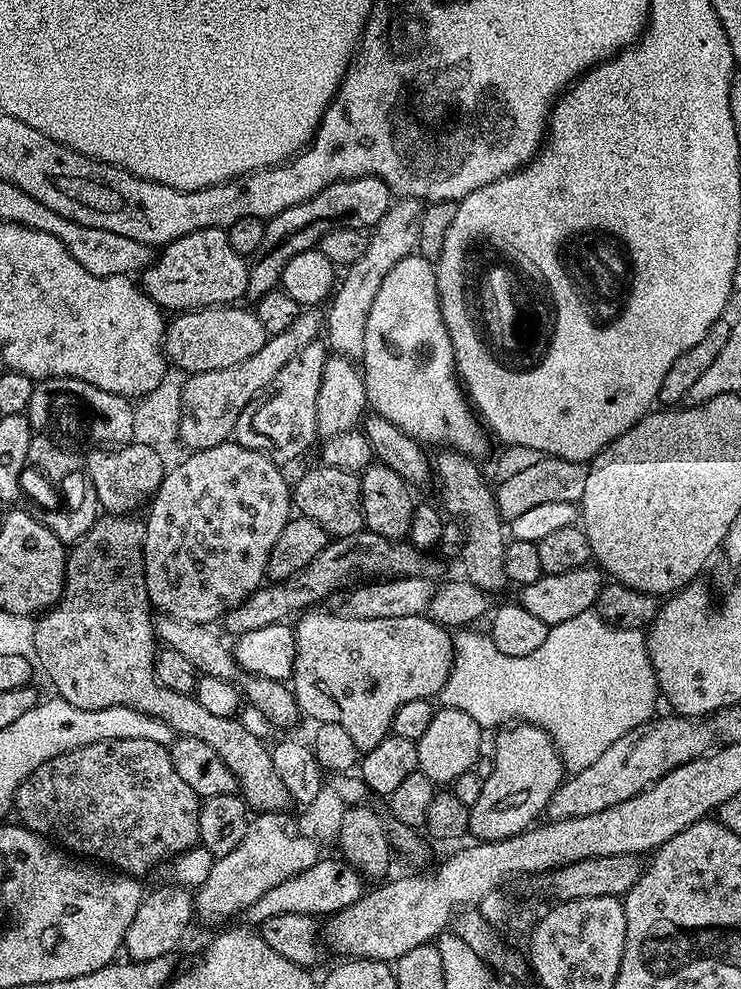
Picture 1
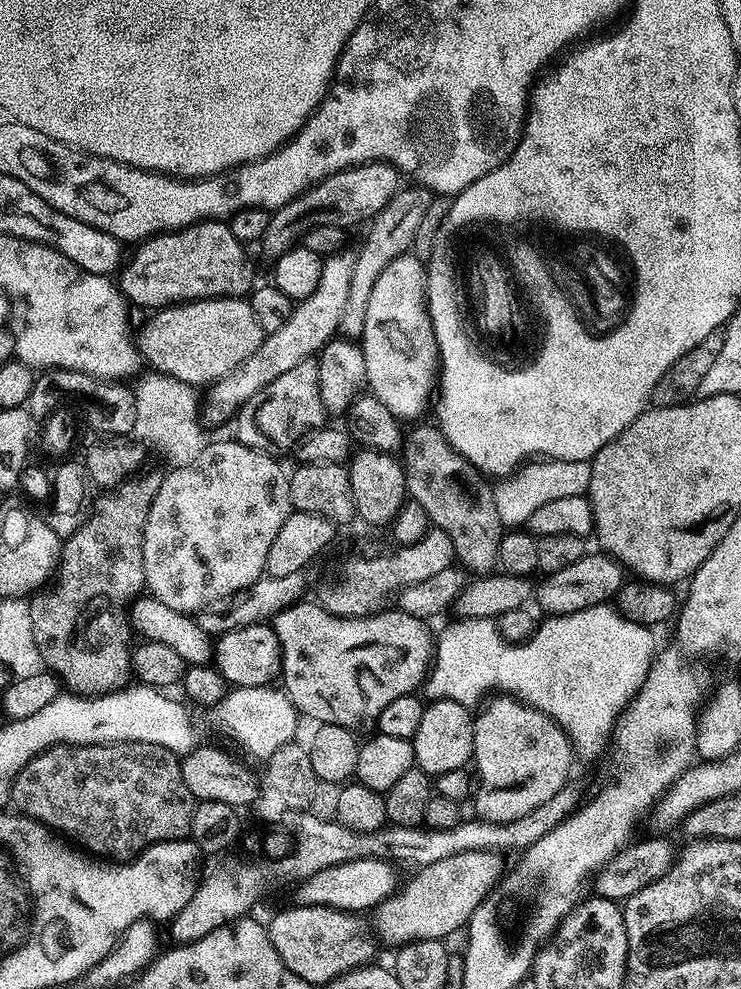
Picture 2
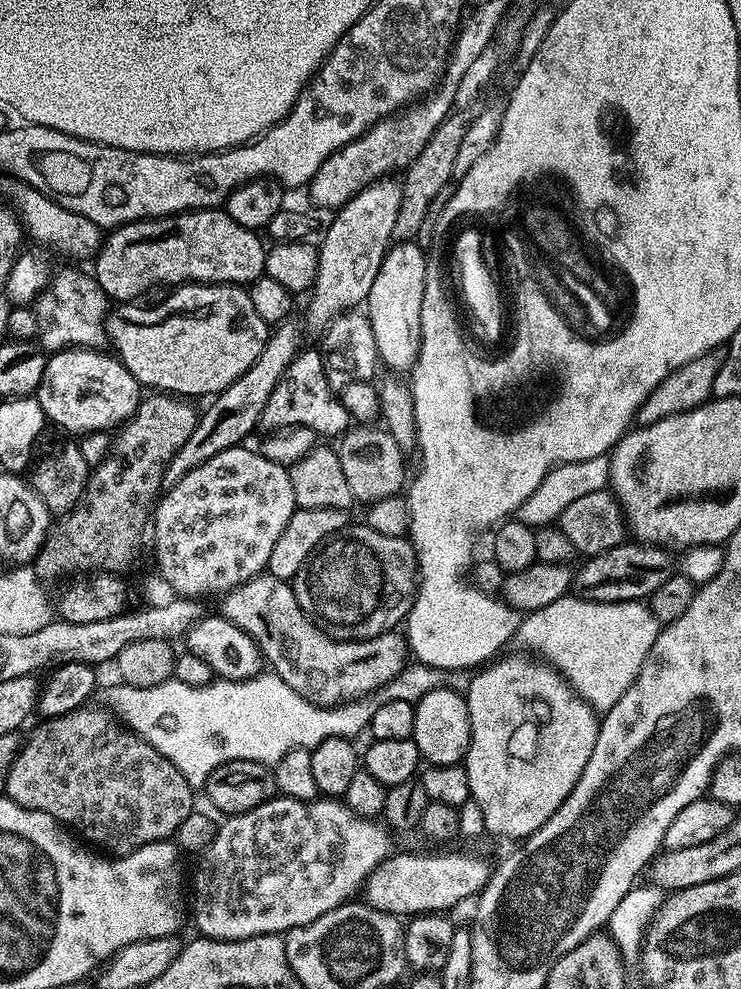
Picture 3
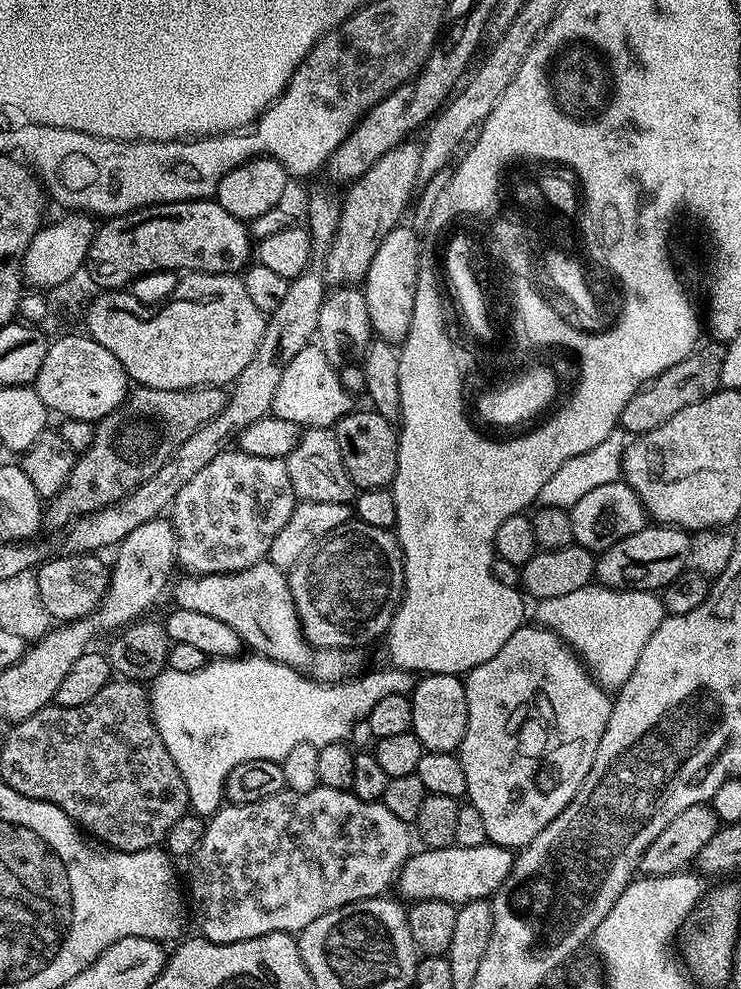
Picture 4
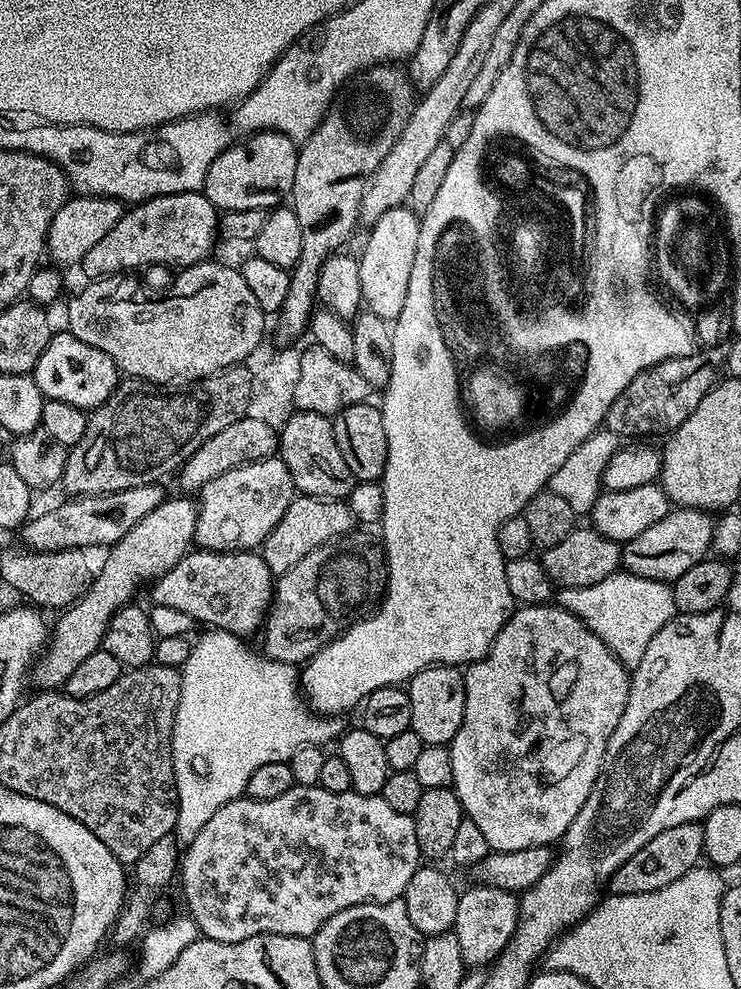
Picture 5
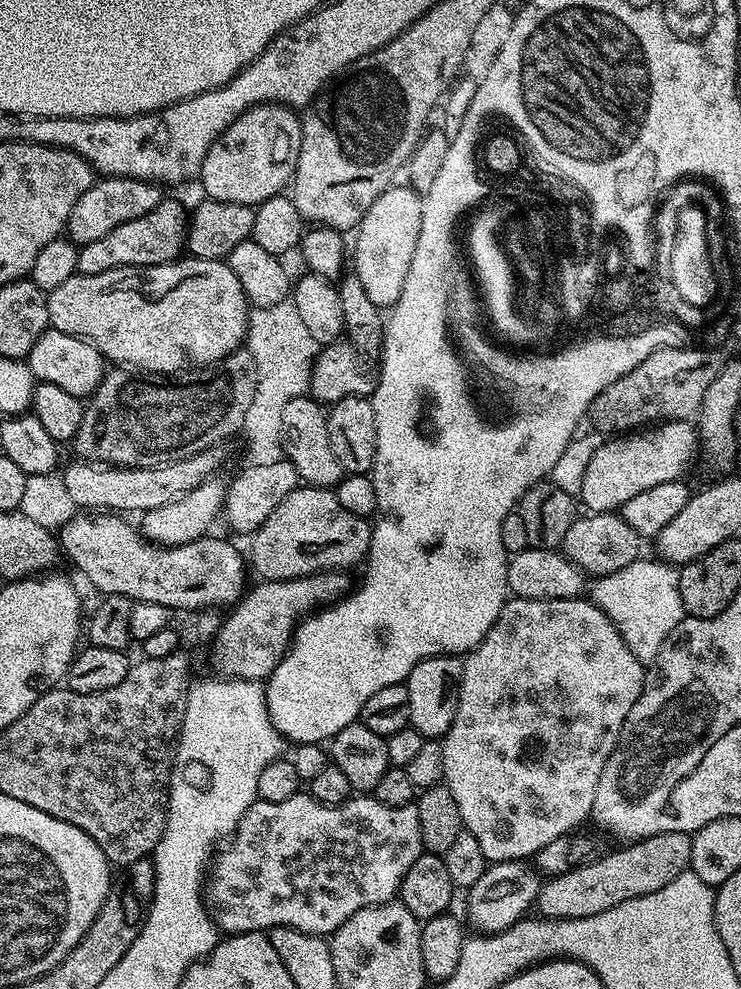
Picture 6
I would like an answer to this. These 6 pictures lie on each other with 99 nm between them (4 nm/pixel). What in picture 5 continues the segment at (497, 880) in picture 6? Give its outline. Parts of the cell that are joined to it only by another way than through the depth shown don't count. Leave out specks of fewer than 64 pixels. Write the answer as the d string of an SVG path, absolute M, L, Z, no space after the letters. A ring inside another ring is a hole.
M477 883L475 887L460 892L454 931L465 965L469 969L480 970L491 965L510 942L516 923L520 920L520 901L515 892L482 883Z

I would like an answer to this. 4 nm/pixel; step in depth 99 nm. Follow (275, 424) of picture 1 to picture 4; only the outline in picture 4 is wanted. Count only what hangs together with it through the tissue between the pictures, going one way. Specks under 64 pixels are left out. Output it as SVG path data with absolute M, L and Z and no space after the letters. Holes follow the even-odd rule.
M319 343L307 344L282 370L282 379L278 382L278 390L274 390L274 402L271 415L286 418L286 422L299 424L301 429L332 428L339 420L353 411L353 393L348 392L340 381L337 365L326 358Z

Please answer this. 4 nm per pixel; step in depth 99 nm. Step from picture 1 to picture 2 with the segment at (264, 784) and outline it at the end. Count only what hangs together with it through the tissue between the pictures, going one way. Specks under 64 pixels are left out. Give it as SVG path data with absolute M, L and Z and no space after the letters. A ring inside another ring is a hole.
M148 472L145 476L142 475L143 474L133 475L131 478L121 481L121 483L115 487L101 491L99 495L95 497L92 510L86 518L86 522L82 522L82 526L78 526L78 530L74 530L74 534L63 541L60 549L58 567L54 573L54 579L51 581L50 587L47 591L37 591L35 595L28 600L34 638L36 639L38 650L41 651L45 667L49 671L55 672L65 684L65 687L71 693L77 695L100 695L103 692L114 692L119 688L125 687L131 677L131 649L129 644L126 644L124 638L124 628L126 632L124 618L121 613L118 615L110 609L116 605L123 605L122 607L125 607L128 603L132 602L134 597L143 593L146 588L144 582L144 531L146 530L146 518L150 514L150 506L158 494L158 486L160 485L162 476L161 473L158 474L156 472Z

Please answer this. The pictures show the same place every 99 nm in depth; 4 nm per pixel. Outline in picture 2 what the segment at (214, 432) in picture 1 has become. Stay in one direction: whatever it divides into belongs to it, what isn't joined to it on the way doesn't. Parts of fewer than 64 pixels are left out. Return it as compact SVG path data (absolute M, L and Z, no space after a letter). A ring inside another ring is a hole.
M337 250L327 257L322 266L322 278L318 282L318 287L310 298L299 301L292 309L290 322L282 326L282 330L274 330L265 335L264 341L238 366L230 376L224 380L219 380L217 384L211 385L207 389L206 403L202 412L214 423L220 424L224 419L231 417L248 399L258 390L262 390L278 374L286 374L286 370L294 370L298 362L311 360L319 353L320 349L333 339L341 331L340 323L347 308L347 302L352 293L352 279L354 278L354 268L356 266L357 253Z

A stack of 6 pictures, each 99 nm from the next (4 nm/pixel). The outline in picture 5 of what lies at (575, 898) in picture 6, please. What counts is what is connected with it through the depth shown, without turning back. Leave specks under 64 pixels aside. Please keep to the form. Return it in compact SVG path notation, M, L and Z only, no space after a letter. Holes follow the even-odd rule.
M703 823L670 826L670 830L662 830L658 838L650 838L646 846L638 850L626 863L610 877L610 888L617 896L626 894L642 894L650 890L662 890L662 886L670 886L682 878L691 868L701 863L704 854Z

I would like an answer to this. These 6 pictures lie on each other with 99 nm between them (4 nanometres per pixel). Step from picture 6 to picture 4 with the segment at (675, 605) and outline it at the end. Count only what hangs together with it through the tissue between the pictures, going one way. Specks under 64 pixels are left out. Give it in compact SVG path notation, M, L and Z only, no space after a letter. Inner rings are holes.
M595 582L571 594L535 601L537 625L557 632L605 690L618 690L634 674L642 646L658 630L666 615L663 599L656 592L614 590Z

